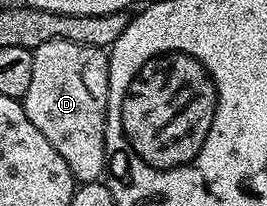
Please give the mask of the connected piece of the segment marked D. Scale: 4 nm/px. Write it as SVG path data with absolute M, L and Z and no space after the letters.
M52 39L32 48L31 85L23 106L31 125L67 161L78 184L96 183L106 174L105 114L109 96L109 56L102 48Z

